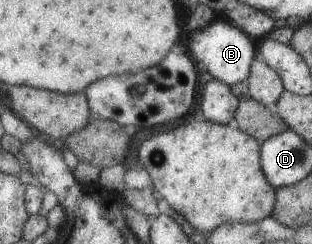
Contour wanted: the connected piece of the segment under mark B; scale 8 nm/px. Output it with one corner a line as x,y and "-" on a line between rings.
223,18
221,21
211,21
203,29
195,31
189,43
189,51
197,66
208,71
214,79
232,86
249,78
251,65
256,59
254,42
239,27

